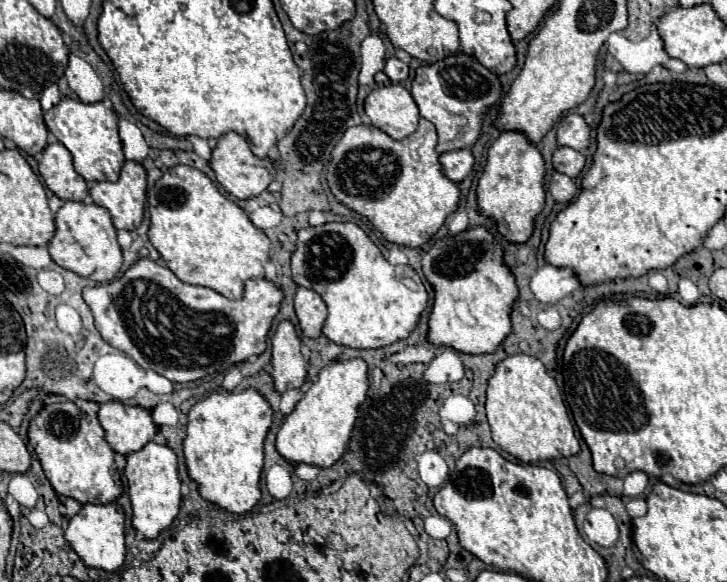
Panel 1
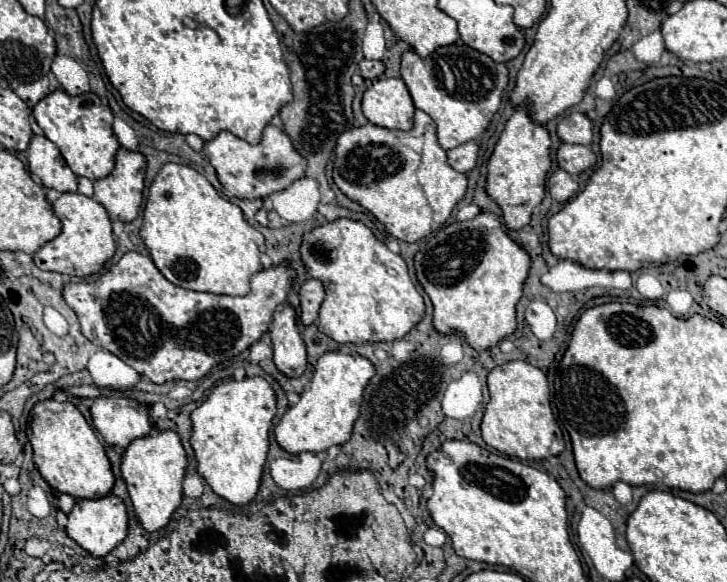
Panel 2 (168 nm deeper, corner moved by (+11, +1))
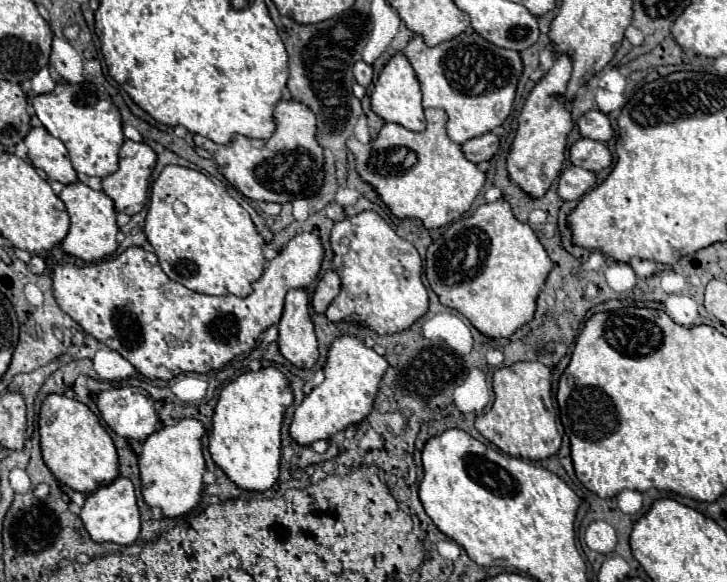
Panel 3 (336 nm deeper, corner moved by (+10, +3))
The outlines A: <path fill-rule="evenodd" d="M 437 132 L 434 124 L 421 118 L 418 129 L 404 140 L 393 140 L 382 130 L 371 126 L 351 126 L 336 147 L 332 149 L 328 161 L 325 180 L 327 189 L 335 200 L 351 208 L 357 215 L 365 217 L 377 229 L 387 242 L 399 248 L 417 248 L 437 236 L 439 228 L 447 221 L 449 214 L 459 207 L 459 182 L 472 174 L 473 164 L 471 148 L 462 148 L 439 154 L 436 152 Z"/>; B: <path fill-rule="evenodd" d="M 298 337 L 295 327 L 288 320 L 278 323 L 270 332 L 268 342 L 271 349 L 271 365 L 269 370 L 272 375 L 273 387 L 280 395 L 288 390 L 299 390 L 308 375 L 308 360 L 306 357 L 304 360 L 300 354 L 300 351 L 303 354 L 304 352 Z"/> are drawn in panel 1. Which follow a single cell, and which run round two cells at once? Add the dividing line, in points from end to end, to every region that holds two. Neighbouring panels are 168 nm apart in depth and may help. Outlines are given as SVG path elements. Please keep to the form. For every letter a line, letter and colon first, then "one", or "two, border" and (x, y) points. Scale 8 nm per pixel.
A: two, border (439, 154), (438, 163), (440, 170), (457, 183)
B: one

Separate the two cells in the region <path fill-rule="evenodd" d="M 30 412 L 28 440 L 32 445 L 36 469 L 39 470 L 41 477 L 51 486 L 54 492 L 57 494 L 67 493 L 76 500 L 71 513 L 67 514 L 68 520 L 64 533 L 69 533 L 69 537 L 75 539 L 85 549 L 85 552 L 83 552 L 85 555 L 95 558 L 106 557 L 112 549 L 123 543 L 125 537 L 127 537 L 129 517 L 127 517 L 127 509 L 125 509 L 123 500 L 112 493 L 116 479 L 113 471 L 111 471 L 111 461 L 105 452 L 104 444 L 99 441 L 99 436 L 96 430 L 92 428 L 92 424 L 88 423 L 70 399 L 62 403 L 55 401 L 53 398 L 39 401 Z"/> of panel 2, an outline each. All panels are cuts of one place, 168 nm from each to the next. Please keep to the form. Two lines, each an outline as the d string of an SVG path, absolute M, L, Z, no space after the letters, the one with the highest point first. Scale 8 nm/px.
M53 398L39 401L30 412L28 440L32 445L34 463L36 469L39 470L38 472L41 473L41 477L51 486L54 492L57 494L67 493L75 500L99 499L112 492L116 479L113 471L111 471L111 461L105 452L104 444L99 441L99 436L96 430L92 428L92 424L88 423L70 399L62 403L55 401Z
M112 492L99 499L76 500L71 513L67 514L68 520L64 533L69 533L69 537L75 539L85 549L83 552L85 555L104 558L127 537L129 517L125 508L123 500Z

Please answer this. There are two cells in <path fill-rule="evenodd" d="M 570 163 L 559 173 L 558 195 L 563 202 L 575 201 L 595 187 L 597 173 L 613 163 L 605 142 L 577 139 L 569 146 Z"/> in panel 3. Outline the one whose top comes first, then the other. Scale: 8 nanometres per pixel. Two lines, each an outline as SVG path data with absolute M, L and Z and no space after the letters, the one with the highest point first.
M577 139L569 146L569 156L568 165L582 167L593 173L599 173L613 163L613 154L605 142L593 141L593 139Z
M571 165L564 166L559 173L558 195L563 202L575 201L585 195L586 192L595 187L597 183L597 173L587 171L582 167Z

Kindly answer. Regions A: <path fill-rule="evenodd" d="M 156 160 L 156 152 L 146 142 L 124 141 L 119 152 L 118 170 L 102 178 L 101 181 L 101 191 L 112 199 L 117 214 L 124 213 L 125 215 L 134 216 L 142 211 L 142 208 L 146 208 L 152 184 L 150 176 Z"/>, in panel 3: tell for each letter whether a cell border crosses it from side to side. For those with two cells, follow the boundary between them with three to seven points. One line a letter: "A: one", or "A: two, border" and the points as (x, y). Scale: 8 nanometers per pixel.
A: one

